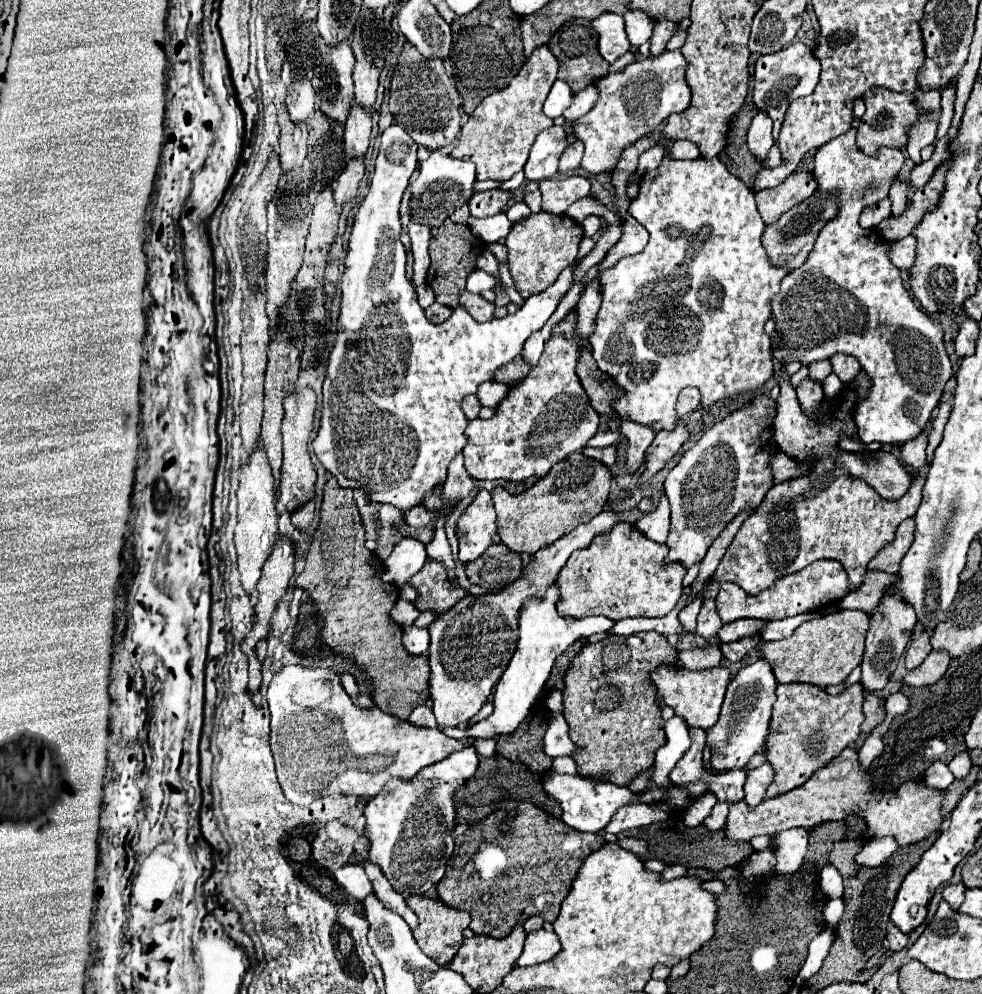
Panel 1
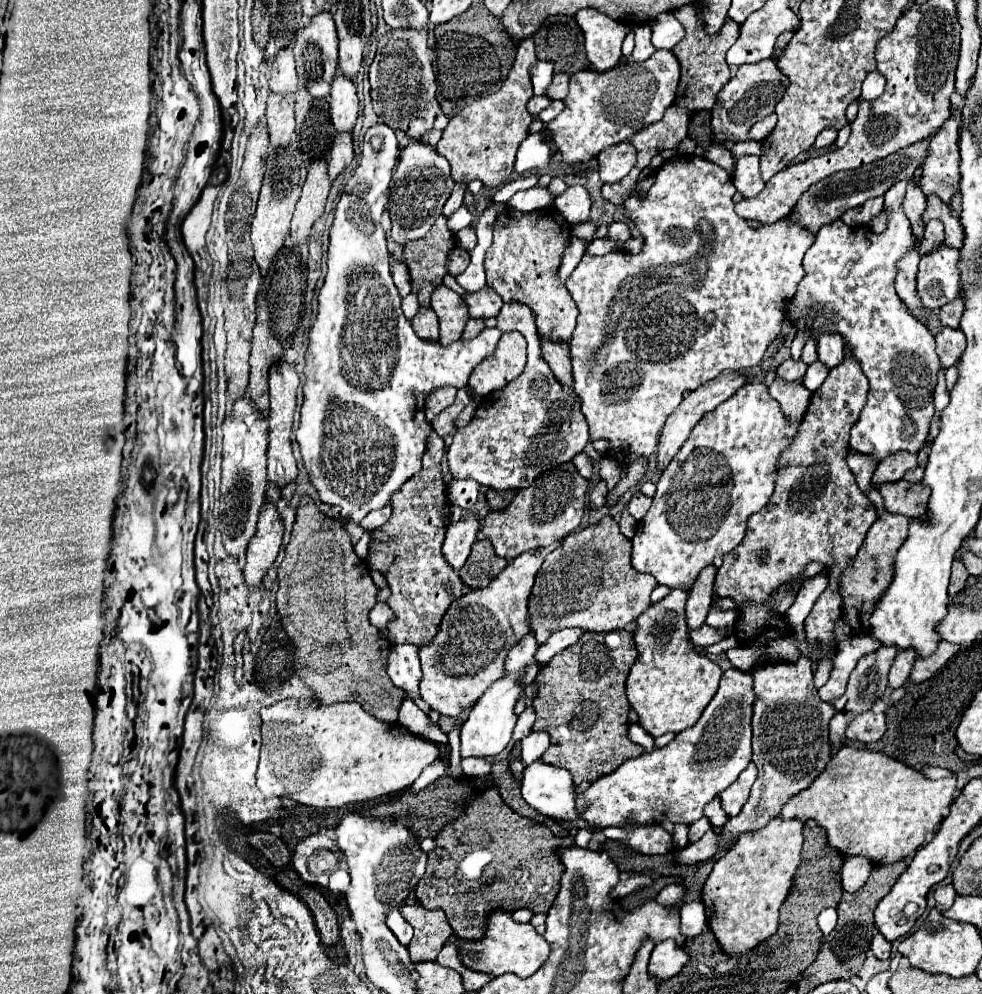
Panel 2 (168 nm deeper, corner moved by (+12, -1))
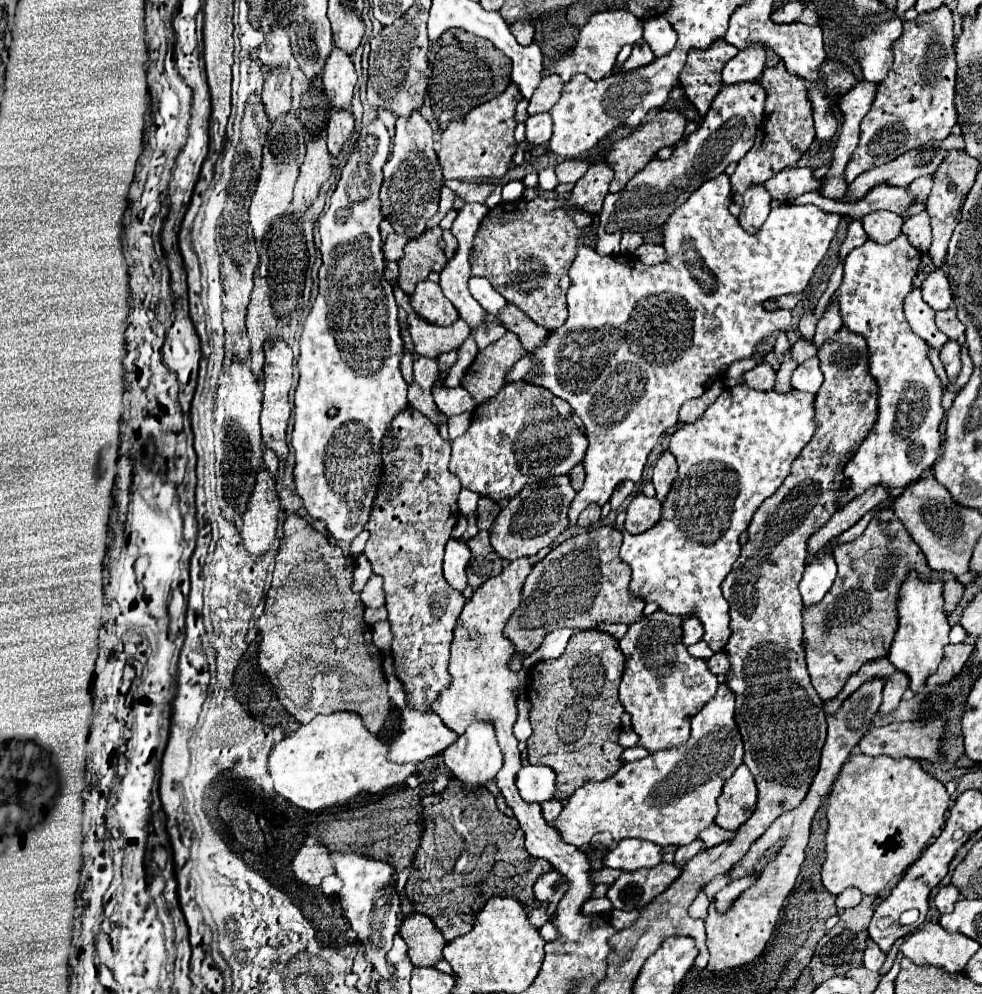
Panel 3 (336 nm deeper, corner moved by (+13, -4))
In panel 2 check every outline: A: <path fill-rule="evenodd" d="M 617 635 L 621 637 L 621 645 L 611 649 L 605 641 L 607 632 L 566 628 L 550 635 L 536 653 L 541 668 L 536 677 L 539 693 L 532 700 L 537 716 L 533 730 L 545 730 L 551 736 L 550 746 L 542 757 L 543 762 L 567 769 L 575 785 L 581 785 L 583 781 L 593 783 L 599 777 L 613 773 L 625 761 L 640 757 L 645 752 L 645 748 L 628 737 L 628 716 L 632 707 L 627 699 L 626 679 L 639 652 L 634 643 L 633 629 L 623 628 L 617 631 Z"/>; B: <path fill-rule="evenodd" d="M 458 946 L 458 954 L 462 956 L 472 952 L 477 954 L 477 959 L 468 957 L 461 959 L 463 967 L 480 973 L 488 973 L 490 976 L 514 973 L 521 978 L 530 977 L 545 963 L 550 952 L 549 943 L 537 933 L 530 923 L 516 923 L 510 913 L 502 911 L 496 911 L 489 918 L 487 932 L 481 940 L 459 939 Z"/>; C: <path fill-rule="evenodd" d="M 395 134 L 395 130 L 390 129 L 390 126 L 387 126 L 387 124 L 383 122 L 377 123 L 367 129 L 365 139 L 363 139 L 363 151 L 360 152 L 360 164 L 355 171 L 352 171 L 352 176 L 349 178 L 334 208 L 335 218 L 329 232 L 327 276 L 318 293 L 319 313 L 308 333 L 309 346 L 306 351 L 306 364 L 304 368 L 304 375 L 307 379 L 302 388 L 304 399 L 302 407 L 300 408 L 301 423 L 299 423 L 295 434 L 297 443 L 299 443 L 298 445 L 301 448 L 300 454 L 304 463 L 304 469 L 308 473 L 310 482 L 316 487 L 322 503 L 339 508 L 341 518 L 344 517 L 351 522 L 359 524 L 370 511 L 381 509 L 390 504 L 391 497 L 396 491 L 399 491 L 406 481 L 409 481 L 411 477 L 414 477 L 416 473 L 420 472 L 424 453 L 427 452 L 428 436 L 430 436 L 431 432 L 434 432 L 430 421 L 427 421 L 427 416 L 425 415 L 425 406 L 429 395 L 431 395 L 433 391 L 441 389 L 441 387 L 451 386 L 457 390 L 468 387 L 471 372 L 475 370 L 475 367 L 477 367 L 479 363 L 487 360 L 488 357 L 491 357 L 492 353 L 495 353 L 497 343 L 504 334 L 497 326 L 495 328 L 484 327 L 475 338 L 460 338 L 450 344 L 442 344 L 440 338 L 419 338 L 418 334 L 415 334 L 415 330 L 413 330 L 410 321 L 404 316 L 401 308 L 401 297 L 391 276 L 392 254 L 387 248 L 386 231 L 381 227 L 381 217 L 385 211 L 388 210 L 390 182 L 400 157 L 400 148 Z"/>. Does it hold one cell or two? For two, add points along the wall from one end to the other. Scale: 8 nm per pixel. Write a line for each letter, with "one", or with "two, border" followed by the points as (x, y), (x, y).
A: two, border (585, 631), (574, 643), (557, 652), (541, 667)
B: one
C: one

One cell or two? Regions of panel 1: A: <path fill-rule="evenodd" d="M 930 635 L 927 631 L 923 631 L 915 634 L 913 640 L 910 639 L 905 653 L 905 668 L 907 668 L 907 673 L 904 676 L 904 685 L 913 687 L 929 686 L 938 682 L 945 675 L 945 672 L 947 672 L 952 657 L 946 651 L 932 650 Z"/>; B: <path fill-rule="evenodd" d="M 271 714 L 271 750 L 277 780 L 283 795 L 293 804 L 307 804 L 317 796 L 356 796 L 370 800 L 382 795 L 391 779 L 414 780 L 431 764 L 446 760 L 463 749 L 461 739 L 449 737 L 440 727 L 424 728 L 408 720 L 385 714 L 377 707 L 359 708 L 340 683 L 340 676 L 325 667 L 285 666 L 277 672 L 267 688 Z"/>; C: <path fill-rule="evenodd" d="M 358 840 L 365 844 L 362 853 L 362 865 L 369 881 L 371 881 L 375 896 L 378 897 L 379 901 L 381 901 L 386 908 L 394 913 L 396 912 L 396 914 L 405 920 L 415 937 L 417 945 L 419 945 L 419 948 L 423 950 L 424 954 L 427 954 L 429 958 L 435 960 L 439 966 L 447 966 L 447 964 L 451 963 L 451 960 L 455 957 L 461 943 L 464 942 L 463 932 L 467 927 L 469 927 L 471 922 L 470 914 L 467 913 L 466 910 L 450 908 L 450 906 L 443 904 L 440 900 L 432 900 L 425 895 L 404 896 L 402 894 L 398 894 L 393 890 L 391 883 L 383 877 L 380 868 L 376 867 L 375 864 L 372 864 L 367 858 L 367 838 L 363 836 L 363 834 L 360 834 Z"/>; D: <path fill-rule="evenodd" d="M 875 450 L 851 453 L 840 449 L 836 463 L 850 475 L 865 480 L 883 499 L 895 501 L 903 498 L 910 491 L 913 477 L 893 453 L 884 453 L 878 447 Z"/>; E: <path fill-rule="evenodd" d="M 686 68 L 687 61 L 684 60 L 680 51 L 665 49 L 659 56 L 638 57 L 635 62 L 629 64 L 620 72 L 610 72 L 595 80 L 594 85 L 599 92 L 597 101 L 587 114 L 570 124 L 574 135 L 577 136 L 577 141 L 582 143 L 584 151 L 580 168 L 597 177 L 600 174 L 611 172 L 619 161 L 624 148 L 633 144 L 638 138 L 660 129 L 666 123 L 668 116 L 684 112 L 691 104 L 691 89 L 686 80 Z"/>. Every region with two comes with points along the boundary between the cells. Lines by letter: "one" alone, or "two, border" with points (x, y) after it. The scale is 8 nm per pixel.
A: two, border (932, 650), (922, 662), (907, 671)
B: one
C: two, border (406, 896), (405, 901), (418, 920), (417, 927), (412, 931)
D: one
E: one

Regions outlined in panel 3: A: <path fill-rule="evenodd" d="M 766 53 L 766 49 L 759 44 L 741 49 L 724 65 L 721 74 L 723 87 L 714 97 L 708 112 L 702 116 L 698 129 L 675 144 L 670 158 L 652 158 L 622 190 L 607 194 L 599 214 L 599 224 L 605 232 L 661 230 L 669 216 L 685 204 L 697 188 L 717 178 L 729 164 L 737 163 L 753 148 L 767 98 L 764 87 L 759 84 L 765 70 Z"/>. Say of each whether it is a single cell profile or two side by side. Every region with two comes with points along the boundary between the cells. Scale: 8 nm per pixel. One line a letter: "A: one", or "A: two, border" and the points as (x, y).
A: two, border (758, 81), (752, 80), (723, 86)

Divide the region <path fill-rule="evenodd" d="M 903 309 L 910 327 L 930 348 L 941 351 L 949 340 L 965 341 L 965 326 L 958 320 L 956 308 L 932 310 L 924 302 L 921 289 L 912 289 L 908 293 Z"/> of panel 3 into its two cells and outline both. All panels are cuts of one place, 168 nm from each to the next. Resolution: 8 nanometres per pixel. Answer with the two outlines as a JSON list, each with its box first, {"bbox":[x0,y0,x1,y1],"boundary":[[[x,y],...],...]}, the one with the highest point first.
[{"bbox":[904,289,949,351],"boundary":[[[912,289],[904,301],[904,315],[913,331],[930,345],[930,348],[941,351],[949,342],[947,336],[940,332],[935,323],[935,310],[924,302],[921,289]]]},{"bbox":[935,307,965,343],"boundary":[[[955,307],[935,311],[935,323],[938,330],[943,332],[949,340],[959,343],[965,341],[965,326],[958,320]]]}]

